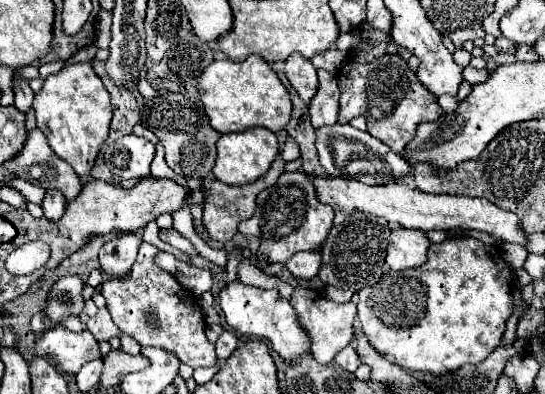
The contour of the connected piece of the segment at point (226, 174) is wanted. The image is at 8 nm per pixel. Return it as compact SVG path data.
M250 128L246 132L236 134L222 134L218 140L218 158L212 168L212 174L216 180L228 184L228 186L246 186L264 176L270 168L270 164L278 156L278 138L274 132L266 128Z

